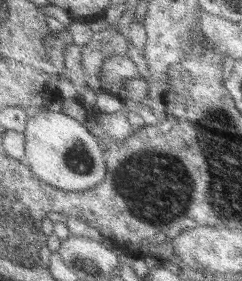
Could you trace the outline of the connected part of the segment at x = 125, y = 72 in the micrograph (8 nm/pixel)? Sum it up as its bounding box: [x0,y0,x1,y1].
[101,54,144,96]

